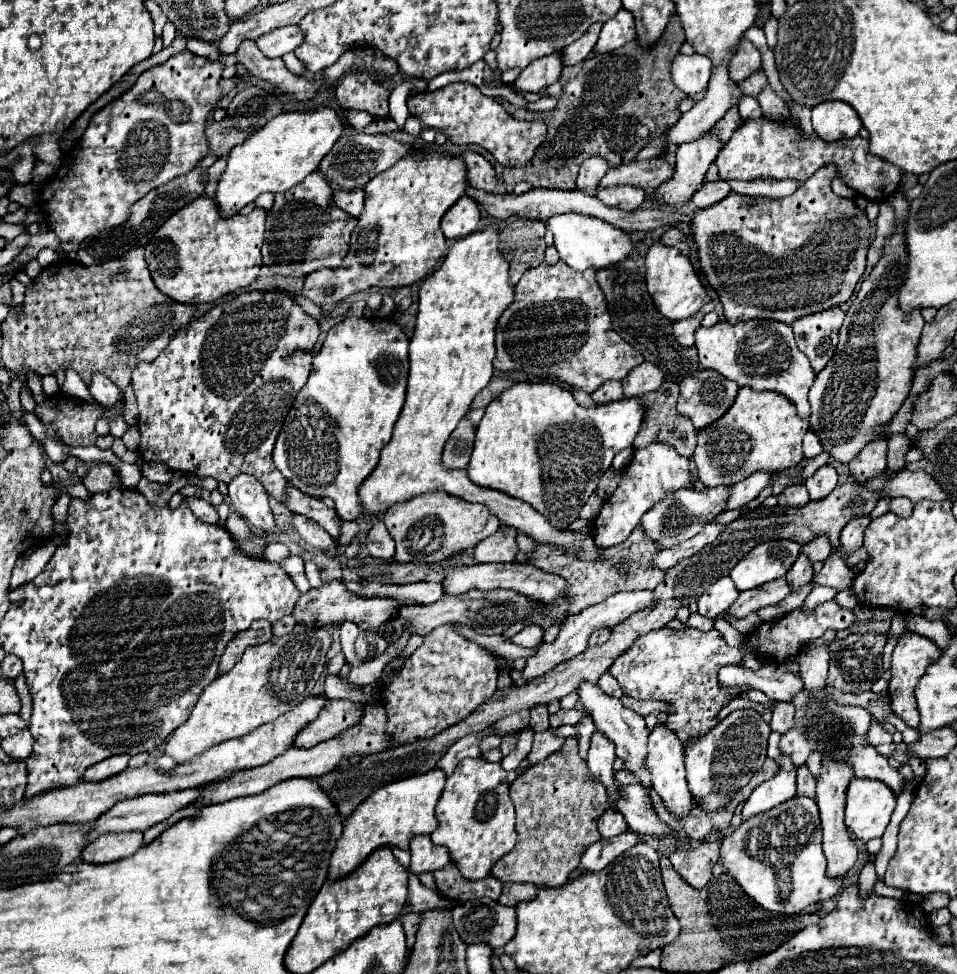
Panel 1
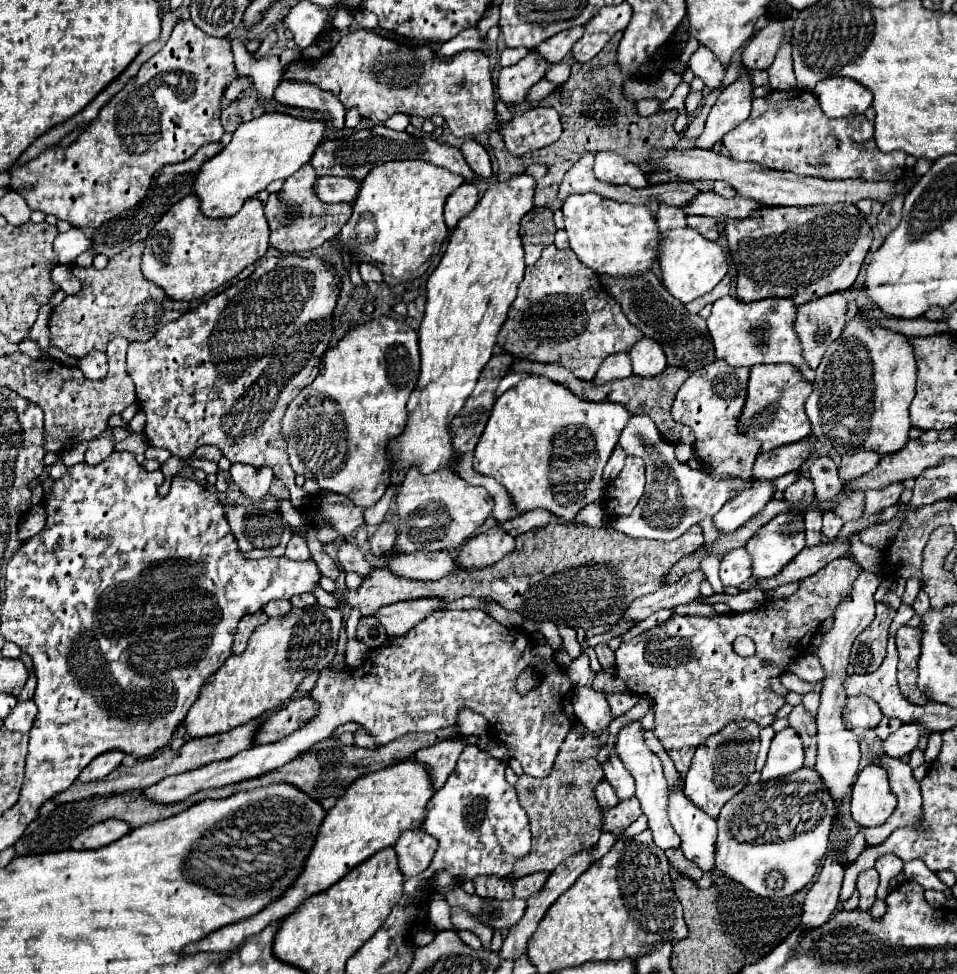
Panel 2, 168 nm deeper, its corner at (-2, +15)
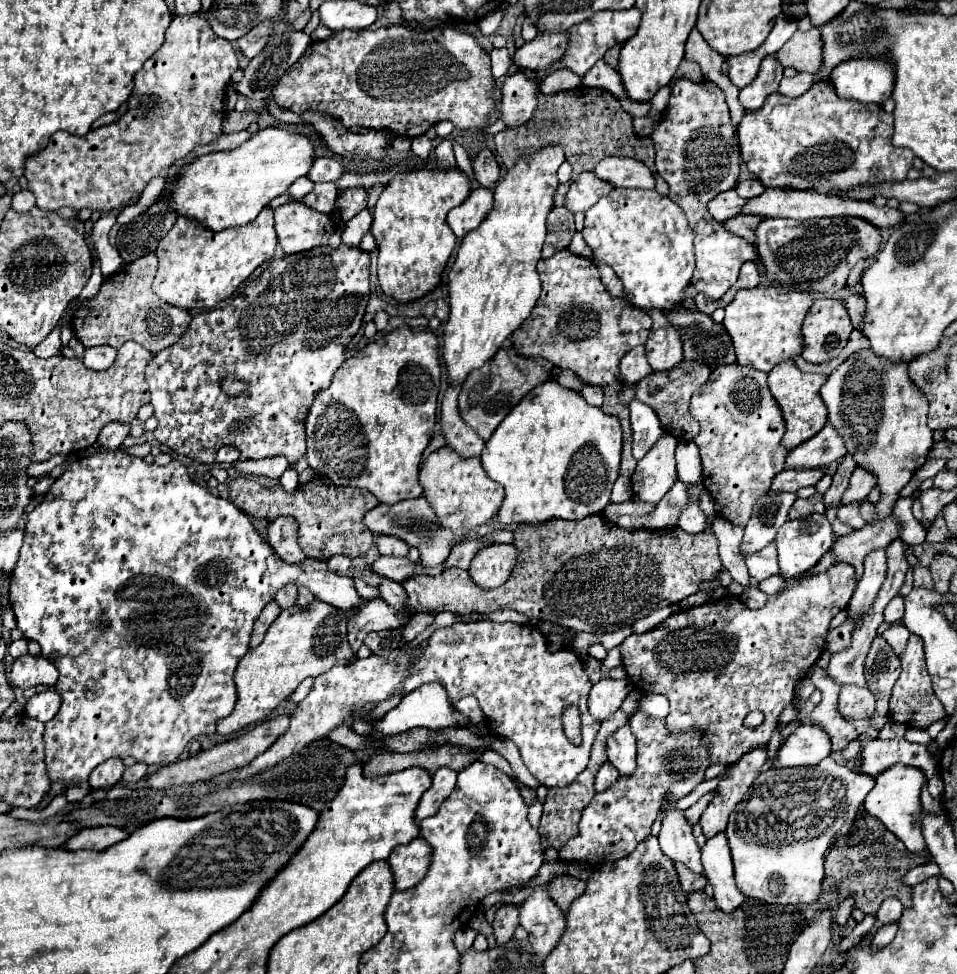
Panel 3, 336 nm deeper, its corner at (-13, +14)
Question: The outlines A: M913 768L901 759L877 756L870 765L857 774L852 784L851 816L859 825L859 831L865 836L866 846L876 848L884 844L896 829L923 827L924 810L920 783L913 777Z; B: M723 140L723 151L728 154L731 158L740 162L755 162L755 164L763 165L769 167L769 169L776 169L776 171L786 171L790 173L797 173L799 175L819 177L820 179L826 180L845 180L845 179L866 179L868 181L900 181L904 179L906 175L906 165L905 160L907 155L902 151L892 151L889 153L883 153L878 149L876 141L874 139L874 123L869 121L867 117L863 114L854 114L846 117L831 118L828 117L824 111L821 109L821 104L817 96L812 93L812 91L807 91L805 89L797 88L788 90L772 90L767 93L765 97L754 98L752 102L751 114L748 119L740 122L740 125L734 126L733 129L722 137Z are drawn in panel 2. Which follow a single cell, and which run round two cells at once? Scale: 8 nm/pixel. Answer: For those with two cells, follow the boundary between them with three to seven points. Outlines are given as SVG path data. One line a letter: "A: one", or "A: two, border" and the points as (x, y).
A: two, border (874, 763), (886, 770), (889, 788), (896, 796), (896, 806), (882, 824), (860, 826)
B: one

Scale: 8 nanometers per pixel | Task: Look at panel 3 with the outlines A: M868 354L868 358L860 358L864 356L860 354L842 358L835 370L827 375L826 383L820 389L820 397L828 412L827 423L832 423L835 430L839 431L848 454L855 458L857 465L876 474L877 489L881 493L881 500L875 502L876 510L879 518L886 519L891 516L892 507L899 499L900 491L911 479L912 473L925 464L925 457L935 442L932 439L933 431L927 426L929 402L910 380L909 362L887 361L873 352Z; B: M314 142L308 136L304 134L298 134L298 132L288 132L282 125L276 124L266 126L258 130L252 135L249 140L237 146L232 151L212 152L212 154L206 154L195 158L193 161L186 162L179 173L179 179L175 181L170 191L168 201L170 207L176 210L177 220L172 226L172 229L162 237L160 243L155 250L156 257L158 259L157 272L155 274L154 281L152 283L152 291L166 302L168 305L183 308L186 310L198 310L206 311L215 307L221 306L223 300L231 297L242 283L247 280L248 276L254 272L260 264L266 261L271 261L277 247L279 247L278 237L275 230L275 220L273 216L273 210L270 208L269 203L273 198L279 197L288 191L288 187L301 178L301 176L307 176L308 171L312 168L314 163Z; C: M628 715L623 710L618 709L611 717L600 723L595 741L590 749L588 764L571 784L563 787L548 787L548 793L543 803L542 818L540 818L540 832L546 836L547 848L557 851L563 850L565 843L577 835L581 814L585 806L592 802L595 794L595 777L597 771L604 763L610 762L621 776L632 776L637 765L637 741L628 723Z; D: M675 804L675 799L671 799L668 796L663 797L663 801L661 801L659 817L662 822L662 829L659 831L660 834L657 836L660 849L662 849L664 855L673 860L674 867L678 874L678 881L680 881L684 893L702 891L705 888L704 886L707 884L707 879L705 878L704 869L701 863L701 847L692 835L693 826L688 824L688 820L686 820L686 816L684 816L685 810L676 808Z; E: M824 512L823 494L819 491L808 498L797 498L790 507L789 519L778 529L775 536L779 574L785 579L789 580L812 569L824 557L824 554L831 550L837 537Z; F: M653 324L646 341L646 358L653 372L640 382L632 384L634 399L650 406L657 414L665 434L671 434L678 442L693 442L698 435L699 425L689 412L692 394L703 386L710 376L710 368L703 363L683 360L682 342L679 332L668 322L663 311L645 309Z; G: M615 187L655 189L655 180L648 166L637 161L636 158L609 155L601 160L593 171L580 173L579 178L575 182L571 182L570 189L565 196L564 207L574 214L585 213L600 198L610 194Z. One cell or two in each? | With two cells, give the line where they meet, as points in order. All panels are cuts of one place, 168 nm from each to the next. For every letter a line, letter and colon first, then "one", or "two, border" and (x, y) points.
A: one
B: two, border (268, 206), (243, 225), (218, 230), (200, 224), (193, 217), (177, 215)
C: two, border (627, 723), (619, 727), (605, 741), (607, 760)
D: two, border (674, 863), (681, 862), (694, 872), (703, 875)
E: two, border (823, 513), (812, 512), (794, 519), (788, 519)
F: two, border (683, 361), (680, 361), (672, 369), (653, 371)
G: two, border (592, 173), (608, 181), (614, 187)

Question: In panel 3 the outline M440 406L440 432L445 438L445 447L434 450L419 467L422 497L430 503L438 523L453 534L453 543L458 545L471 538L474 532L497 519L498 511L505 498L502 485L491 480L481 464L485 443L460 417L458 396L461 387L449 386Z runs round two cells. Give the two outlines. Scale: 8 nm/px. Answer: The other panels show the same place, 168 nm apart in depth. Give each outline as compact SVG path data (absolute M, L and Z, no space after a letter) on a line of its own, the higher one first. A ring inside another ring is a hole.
M449 386L440 406L440 432L445 438L445 447L451 448L460 458L481 459L485 443L460 417L458 396L461 387Z
M447 447L434 450L423 461L419 467L419 481L423 490L421 496L430 503L439 525L453 534L454 545L471 538L480 526L497 519L505 498L504 488L489 478L483 470L481 459L460 458Z

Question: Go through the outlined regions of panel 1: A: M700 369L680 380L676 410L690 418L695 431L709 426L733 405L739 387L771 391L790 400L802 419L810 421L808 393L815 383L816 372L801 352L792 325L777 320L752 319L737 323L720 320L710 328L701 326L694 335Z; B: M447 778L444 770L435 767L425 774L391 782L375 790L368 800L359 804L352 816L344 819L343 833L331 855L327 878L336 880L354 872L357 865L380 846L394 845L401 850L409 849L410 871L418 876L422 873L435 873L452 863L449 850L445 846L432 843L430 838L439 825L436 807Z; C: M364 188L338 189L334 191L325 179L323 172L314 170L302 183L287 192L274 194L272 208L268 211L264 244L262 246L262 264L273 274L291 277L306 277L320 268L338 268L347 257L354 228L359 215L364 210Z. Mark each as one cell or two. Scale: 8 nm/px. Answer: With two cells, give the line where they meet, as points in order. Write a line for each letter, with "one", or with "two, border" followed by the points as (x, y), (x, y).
A: two, border (700, 369), (714, 369), (739, 386)
B: two, border (429, 835), (415, 835), (409, 841), (409, 849)
C: two, border (334, 191), (334, 203), (357, 218)

